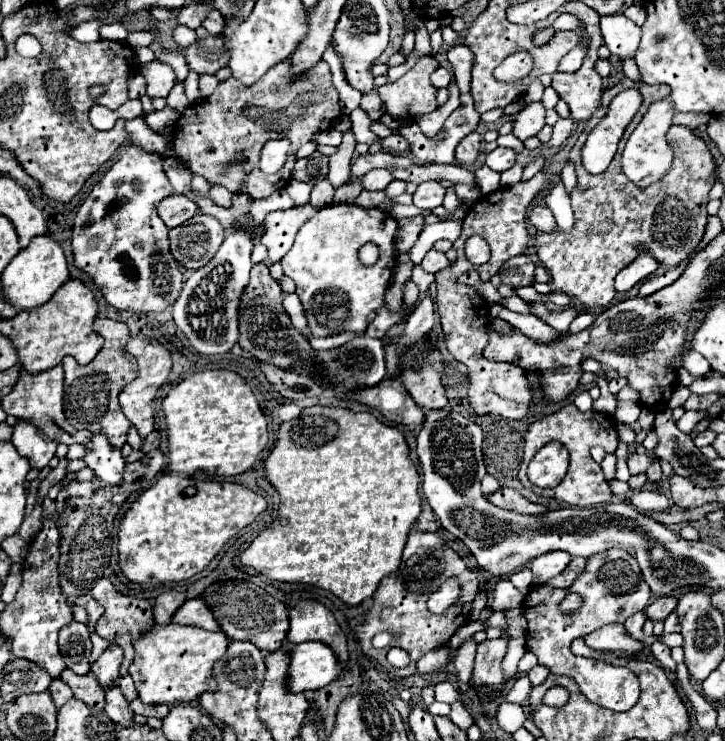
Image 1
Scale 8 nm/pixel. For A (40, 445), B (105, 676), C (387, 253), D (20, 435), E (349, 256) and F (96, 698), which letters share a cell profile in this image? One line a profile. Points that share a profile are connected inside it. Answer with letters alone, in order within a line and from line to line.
A D
B
C E
F

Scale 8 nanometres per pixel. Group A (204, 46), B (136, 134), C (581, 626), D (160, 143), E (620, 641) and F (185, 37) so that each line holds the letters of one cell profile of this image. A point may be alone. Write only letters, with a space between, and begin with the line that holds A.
A
B D
C
E
F

